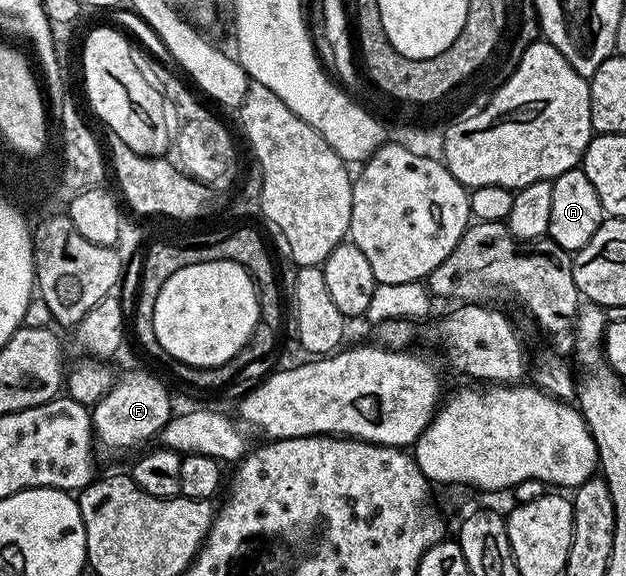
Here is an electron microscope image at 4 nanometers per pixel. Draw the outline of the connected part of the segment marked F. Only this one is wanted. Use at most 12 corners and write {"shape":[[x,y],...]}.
{"shape":[[128,371],[91,408],[97,444],[143,448],[174,414],[164,383]]}

